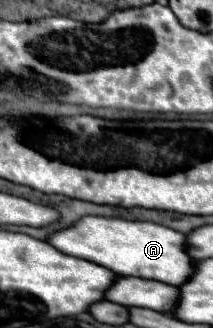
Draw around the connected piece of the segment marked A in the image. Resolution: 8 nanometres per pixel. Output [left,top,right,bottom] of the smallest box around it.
[46,216,192,286]

